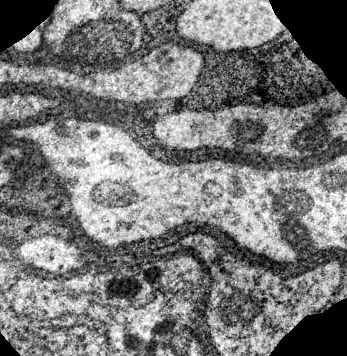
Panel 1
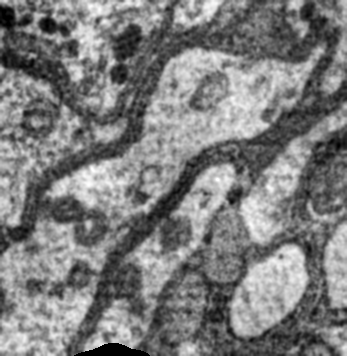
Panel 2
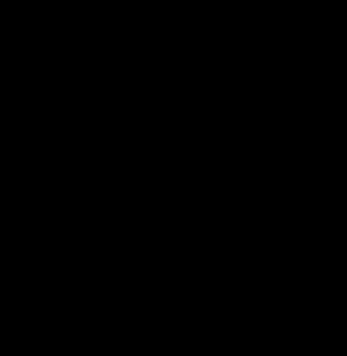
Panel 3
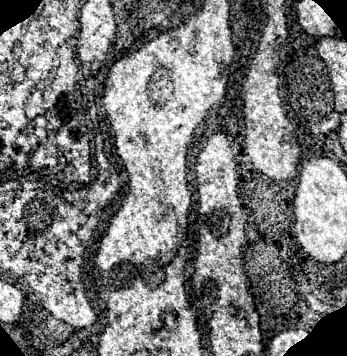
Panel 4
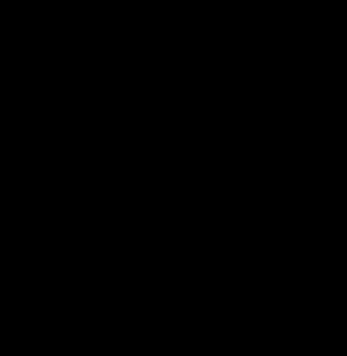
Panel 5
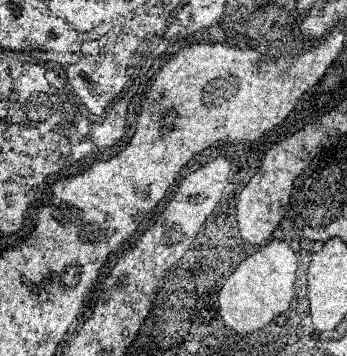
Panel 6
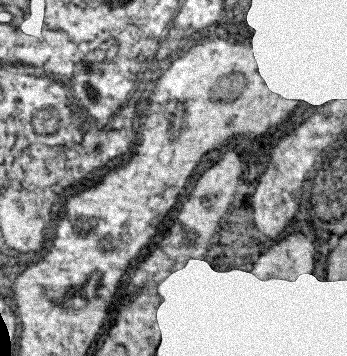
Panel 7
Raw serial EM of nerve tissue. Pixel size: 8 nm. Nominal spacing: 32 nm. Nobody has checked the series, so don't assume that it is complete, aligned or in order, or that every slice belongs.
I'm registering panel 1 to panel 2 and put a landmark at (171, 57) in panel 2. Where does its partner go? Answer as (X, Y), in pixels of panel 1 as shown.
(107, 245)

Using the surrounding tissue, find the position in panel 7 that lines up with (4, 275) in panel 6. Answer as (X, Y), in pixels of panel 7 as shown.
(25, 293)

